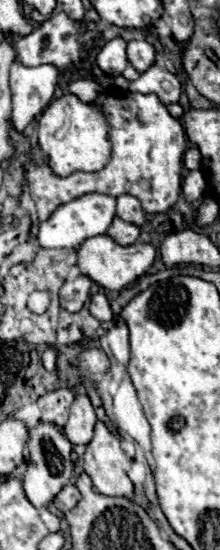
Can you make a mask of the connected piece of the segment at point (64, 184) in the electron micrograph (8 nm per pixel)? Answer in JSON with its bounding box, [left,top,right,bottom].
[26,88,186,220]

